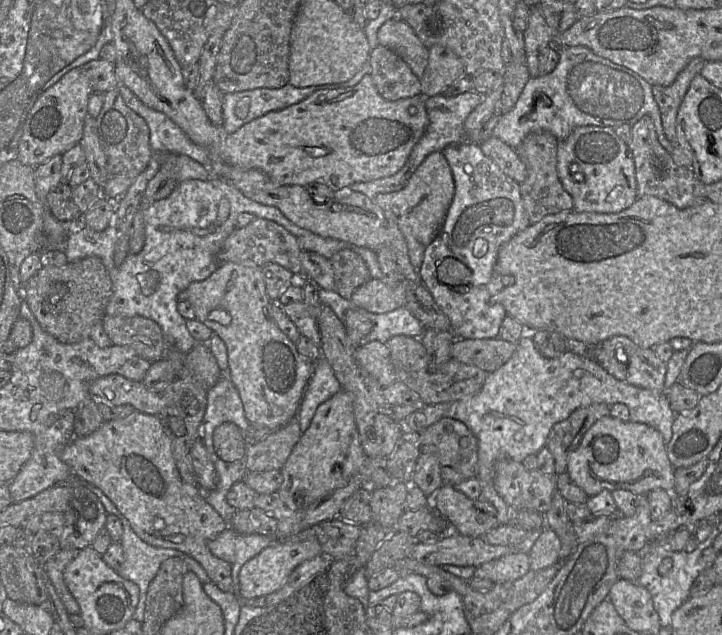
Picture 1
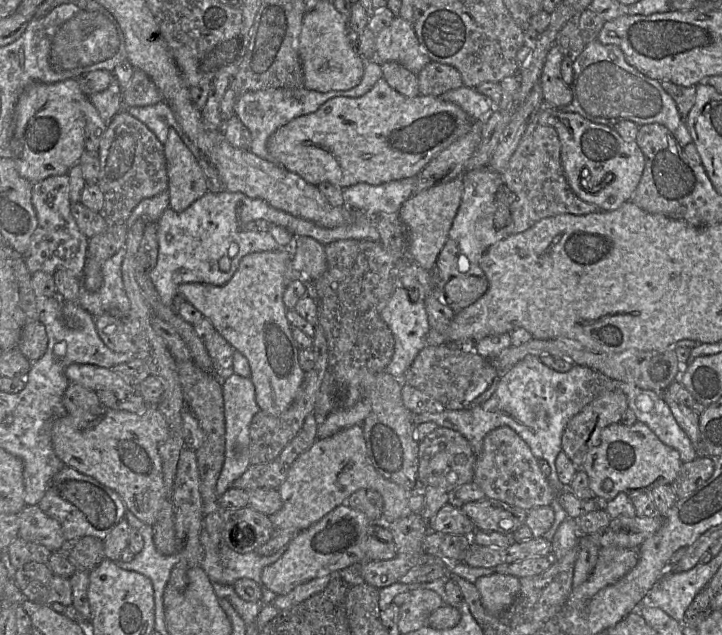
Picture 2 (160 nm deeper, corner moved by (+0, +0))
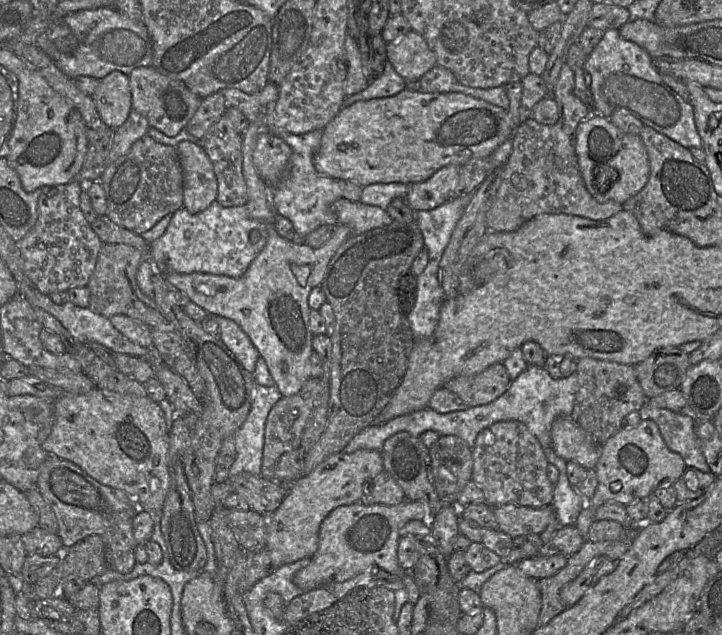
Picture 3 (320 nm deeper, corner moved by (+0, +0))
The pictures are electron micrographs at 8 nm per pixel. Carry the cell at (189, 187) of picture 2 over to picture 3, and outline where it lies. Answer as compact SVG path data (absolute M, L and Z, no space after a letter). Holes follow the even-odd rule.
M182 141L176 146L184 176L184 205L192 215L216 201L218 182L213 164L199 143Z

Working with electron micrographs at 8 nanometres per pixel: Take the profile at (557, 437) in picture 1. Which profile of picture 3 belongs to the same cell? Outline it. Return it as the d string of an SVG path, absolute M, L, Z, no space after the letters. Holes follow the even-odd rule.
M591 357L577 361L578 391L570 417L600 446L623 428L624 419L629 413L642 411L650 400L638 382L634 366Z

